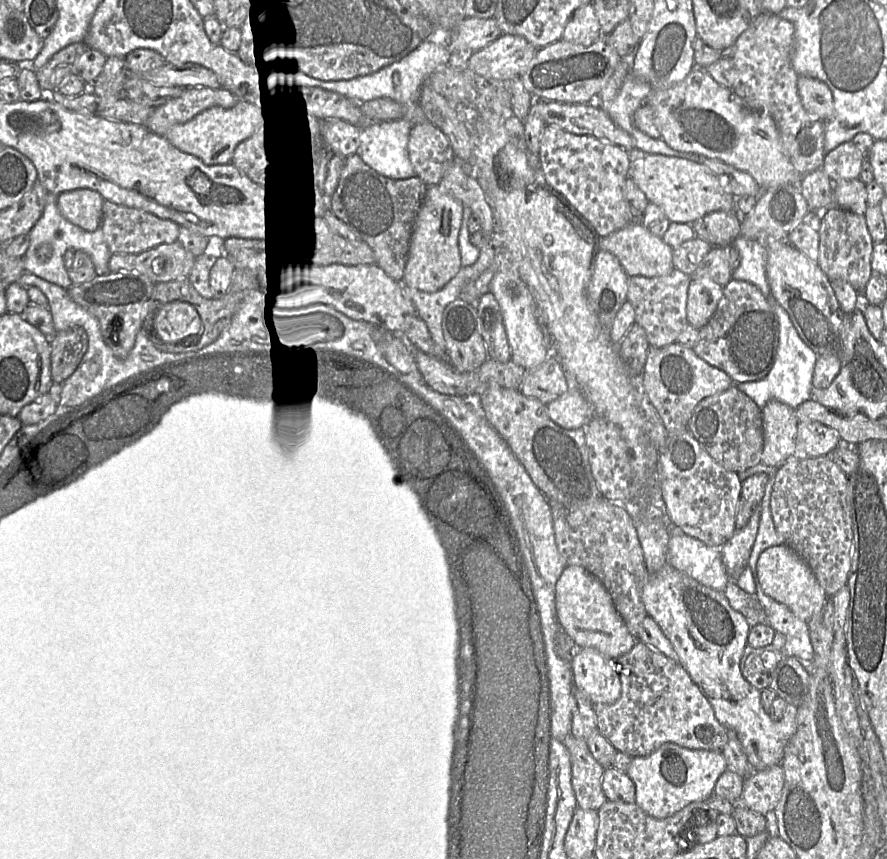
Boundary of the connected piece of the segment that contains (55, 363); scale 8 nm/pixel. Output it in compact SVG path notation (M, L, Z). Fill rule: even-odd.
M82 327L56 332L51 337L51 377L53 382L64 382L78 367L88 349L88 335Z

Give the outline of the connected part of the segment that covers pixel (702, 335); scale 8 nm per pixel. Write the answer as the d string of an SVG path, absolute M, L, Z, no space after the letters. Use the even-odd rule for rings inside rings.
M731 279L723 288L723 296L712 318L699 329L698 342L692 349L711 366L728 374L735 383L756 381L763 379L773 365L778 332L778 319L769 300L753 284Z

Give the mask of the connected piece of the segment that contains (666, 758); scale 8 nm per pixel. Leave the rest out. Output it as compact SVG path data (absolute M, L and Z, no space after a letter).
M667 742L647 756L632 758L627 775L635 784L635 803L646 814L664 819L692 802L705 802L713 794L727 763L719 751L694 750Z

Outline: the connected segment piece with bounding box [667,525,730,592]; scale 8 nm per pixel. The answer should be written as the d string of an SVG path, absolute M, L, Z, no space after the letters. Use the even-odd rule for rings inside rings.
M671 525L667 551L667 563L700 584L719 592L724 592L730 578L722 562L720 547L708 546L702 541L688 536L681 529Z

